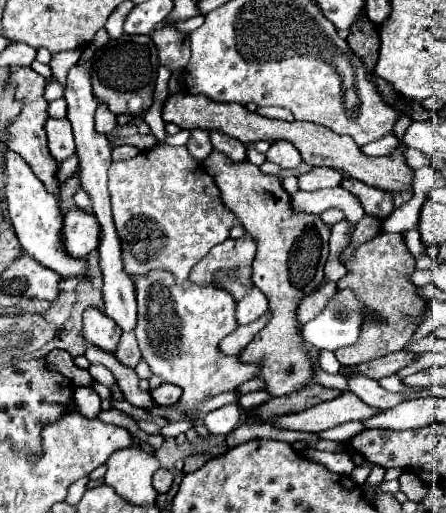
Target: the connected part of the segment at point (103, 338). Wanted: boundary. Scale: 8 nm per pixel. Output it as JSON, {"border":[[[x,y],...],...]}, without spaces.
{"border":[[[86,309],[84,311],[84,339],[108,353],[116,351],[116,345],[120,341],[120,327],[114,325],[112,319],[108,319],[100,309]]]}

